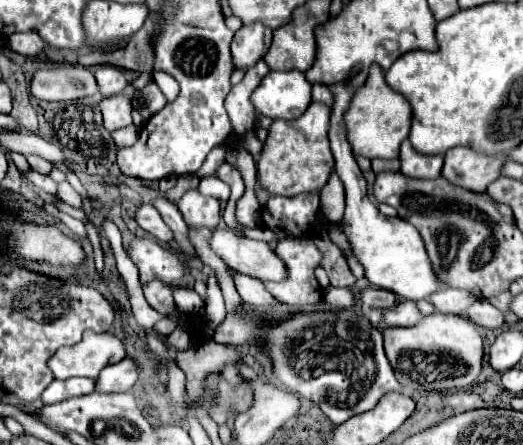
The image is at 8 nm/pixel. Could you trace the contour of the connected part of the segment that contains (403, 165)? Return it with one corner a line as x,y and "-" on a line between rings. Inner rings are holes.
410,141
400,147
400,173
412,179
438,179
442,171
440,155
420,155
412,149

